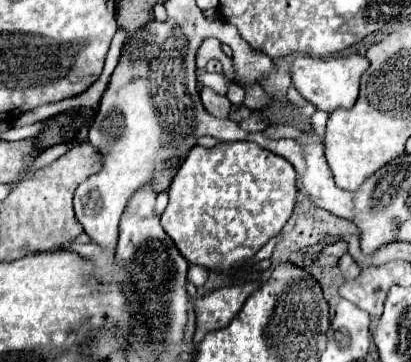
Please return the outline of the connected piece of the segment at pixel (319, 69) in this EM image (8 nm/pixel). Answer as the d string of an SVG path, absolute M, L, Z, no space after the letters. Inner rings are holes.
M360 54L340 56L340 58L312 58L312 56L298 56L290 62L290 76L296 90L312 102L316 108L332 112L334 108L350 108L358 98L358 84L360 76L366 72L370 62Z

